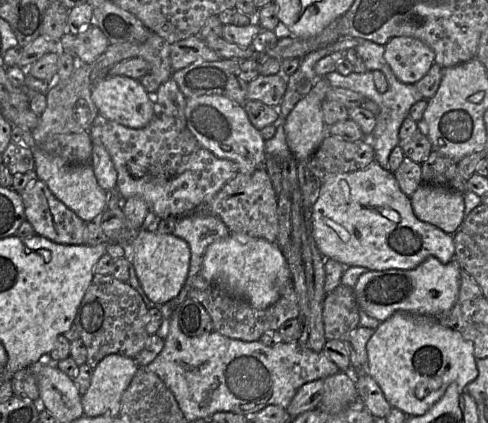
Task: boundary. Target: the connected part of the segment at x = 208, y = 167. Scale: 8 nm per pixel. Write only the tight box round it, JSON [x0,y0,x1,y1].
[88,113,239,218]

